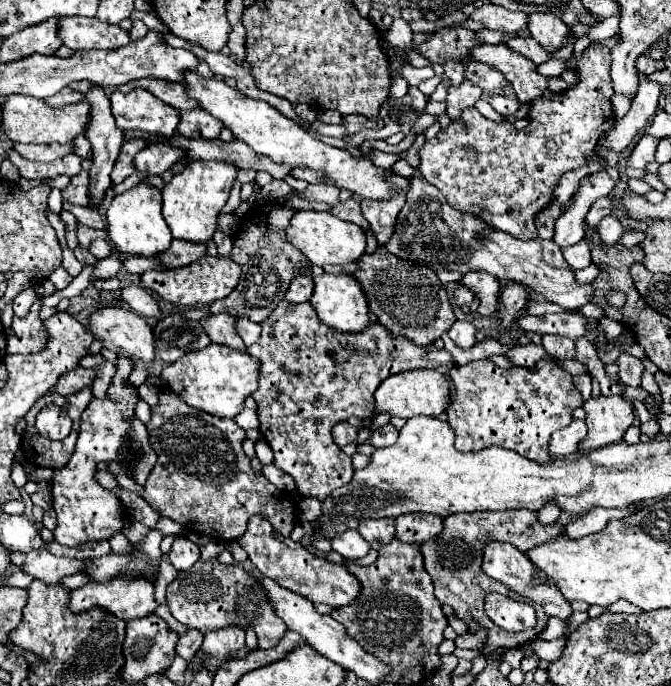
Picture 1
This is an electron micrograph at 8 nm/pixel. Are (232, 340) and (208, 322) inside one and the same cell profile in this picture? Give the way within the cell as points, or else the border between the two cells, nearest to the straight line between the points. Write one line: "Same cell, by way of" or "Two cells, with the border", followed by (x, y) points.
Same cell, by way of (225, 330)

